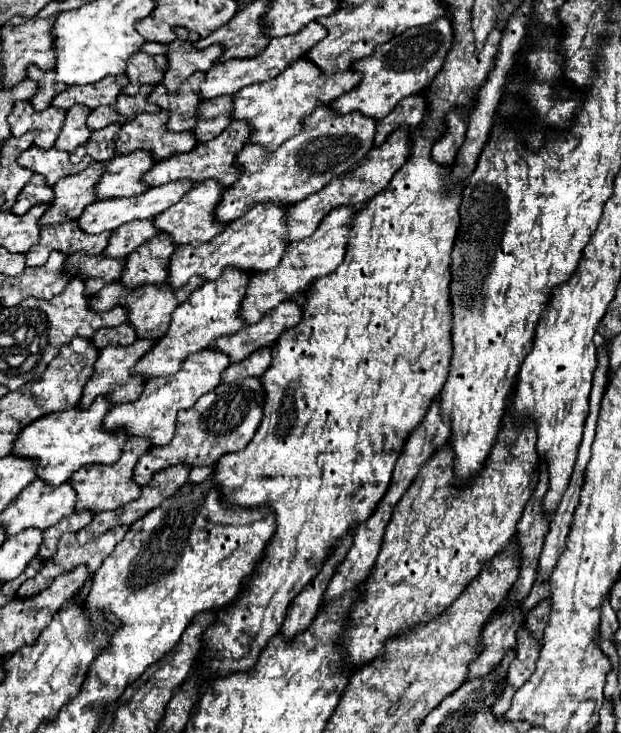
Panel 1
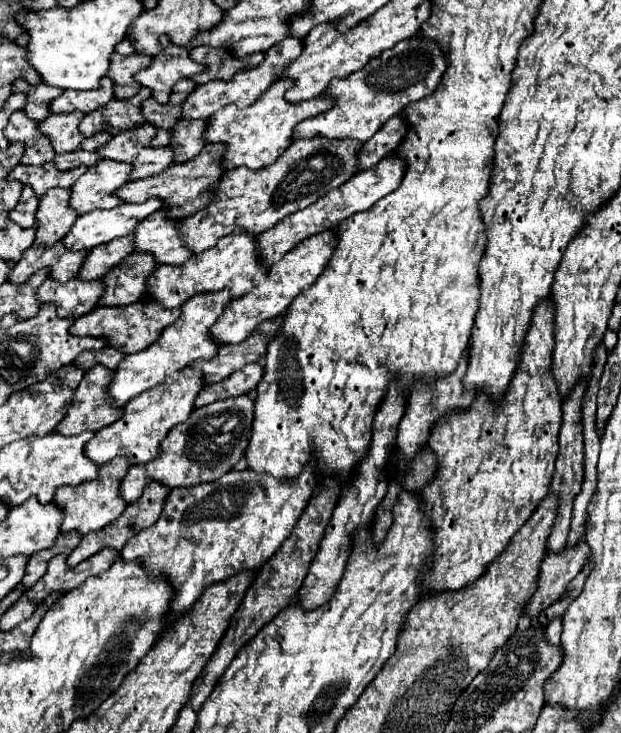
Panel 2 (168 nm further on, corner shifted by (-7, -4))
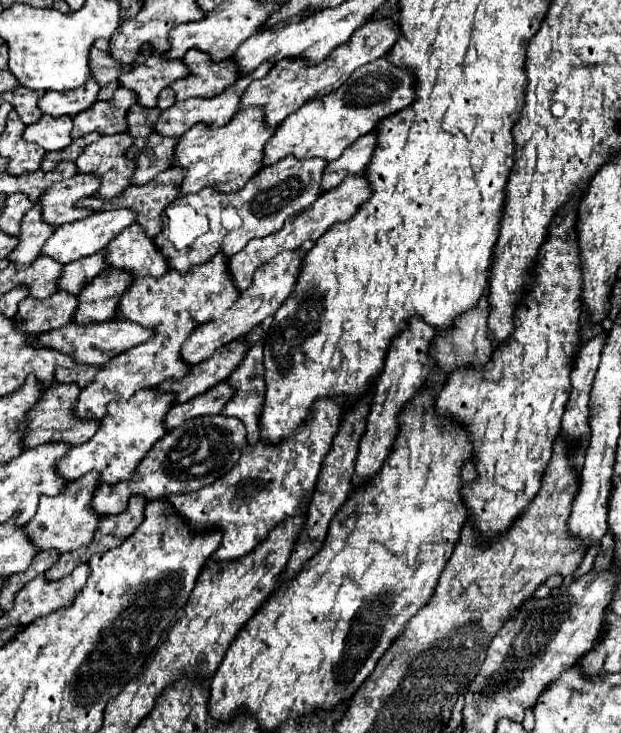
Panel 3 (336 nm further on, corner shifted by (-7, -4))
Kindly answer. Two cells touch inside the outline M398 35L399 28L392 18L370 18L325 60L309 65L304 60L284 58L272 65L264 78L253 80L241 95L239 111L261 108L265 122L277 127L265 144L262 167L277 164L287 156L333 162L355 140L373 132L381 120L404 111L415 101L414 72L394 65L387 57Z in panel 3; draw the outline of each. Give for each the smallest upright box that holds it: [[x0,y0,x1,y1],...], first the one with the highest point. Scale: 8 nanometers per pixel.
[[239,18,399,127],[262,57,415,167]]

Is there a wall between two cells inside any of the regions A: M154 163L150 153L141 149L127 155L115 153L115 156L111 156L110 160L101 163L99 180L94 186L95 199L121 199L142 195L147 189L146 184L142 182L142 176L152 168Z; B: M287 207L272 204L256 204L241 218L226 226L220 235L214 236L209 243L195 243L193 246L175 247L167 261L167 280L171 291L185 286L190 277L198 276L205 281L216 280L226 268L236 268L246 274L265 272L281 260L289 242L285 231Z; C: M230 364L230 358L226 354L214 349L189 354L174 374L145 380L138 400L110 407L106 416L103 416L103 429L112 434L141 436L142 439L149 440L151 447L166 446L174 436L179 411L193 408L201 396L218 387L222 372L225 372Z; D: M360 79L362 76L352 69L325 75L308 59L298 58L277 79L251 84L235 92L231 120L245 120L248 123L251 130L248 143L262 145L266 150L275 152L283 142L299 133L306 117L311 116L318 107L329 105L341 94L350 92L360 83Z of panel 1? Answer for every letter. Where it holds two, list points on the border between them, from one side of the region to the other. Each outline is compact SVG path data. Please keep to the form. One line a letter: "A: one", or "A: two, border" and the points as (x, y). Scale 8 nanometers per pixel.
A: one
B: one
C: one
D: one

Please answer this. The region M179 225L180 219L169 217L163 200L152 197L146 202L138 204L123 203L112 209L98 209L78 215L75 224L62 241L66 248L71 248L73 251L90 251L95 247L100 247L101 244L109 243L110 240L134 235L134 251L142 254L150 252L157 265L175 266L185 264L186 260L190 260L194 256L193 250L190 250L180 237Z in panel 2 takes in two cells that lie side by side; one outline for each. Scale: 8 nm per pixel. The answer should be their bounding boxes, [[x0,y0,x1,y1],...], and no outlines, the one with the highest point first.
[[62,197,164,251],[134,207,194,265]]

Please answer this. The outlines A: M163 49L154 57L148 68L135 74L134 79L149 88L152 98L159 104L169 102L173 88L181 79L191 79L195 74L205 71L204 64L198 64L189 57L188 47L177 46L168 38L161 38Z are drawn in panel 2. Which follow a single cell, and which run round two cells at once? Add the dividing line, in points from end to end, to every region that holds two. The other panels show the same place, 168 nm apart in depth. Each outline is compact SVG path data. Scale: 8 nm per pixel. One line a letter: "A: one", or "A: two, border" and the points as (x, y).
A: one

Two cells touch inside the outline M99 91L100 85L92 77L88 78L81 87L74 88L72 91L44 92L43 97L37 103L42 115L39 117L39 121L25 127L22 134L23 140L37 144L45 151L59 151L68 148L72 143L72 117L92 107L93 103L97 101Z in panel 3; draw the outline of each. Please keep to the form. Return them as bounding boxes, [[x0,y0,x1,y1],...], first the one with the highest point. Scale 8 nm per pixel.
[[37,78,100,118],[22,114,73,151]]

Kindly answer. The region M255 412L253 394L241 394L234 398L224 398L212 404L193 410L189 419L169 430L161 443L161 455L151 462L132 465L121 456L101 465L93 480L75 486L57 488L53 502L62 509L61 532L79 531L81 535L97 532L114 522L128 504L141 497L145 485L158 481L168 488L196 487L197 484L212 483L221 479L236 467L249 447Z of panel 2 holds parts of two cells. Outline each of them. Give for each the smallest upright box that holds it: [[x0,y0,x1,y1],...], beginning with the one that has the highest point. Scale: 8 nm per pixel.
[[121,394,255,504],[52,456,132,535]]

